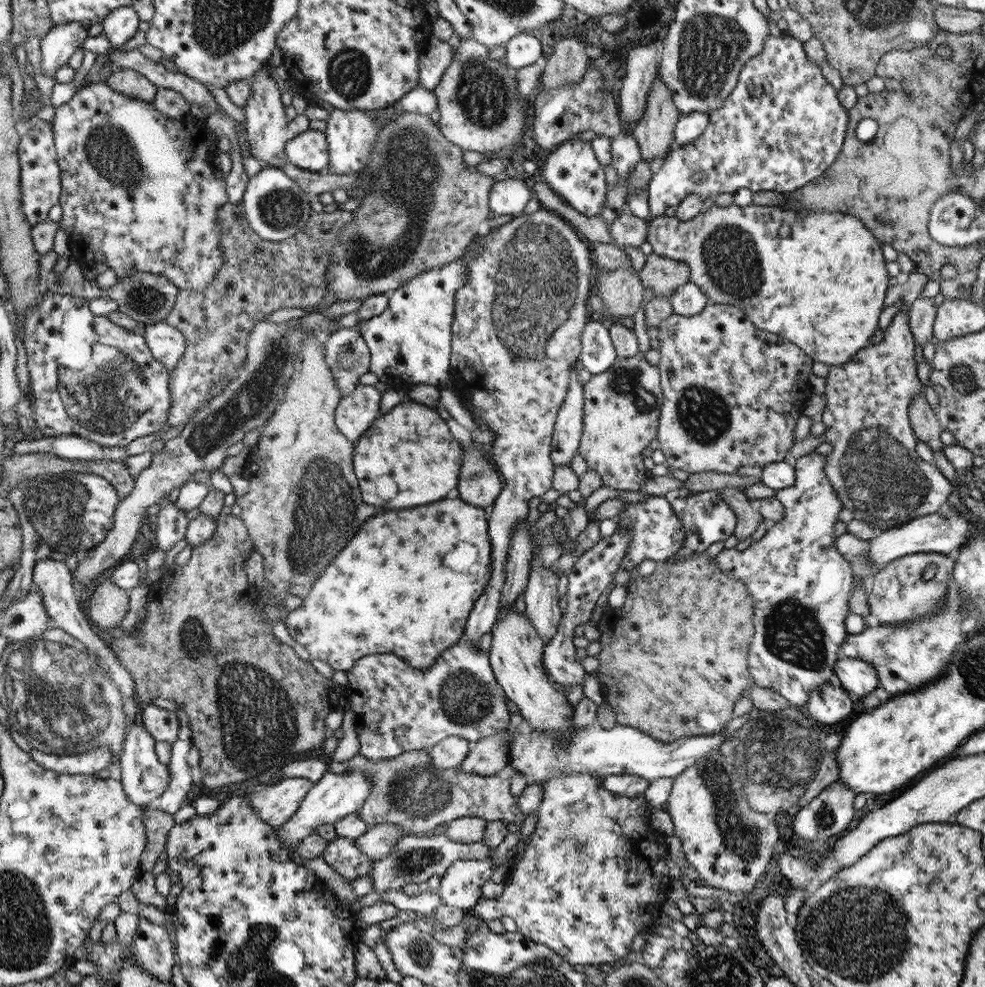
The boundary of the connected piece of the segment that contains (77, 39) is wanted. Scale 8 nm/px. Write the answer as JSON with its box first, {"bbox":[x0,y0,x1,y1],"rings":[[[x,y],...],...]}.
{"bbox":[41,22,88,78],"rings":[[[76,22],[62,26],[54,24],[53,29],[41,40],[42,74],[55,78],[55,72],[67,64],[70,56],[81,48],[88,37],[88,29]]]}

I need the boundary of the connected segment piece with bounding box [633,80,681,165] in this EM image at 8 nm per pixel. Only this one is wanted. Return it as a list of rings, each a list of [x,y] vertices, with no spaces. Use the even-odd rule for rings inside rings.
[[[660,81],[660,84],[654,91],[650,91],[647,96],[647,105],[642,115],[642,118],[637,122],[633,128],[634,138],[637,140],[638,146],[640,147],[640,155],[642,160],[652,161],[658,165],[666,159],[666,155],[672,151],[675,147],[674,142],[674,129],[677,120],[679,119],[681,112],[676,108],[670,91],[667,86]]]

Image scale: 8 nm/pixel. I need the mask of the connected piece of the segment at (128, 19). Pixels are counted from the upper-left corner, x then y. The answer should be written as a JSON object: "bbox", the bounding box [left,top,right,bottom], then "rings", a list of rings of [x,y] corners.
{"bbox":[101,6,140,48],"rings":[[[131,6],[114,10],[101,23],[103,33],[108,37],[113,46],[117,48],[128,42],[139,31],[139,24],[140,20],[136,10]]]}

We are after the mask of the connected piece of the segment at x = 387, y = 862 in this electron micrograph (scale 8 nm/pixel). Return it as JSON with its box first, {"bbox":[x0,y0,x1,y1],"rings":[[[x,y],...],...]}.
{"bbox":[364,835,492,893],"rings":[[[406,835],[398,840],[398,845],[394,847],[394,851],[390,852],[388,857],[374,862],[370,873],[364,878],[375,880],[372,891],[383,893],[388,889],[403,890],[406,884],[412,884],[412,882],[414,884],[427,882],[433,876],[442,878],[448,868],[458,860],[488,860],[492,851],[482,841],[472,844],[458,844],[458,842],[450,842],[450,839],[444,838],[442,835]]]}

